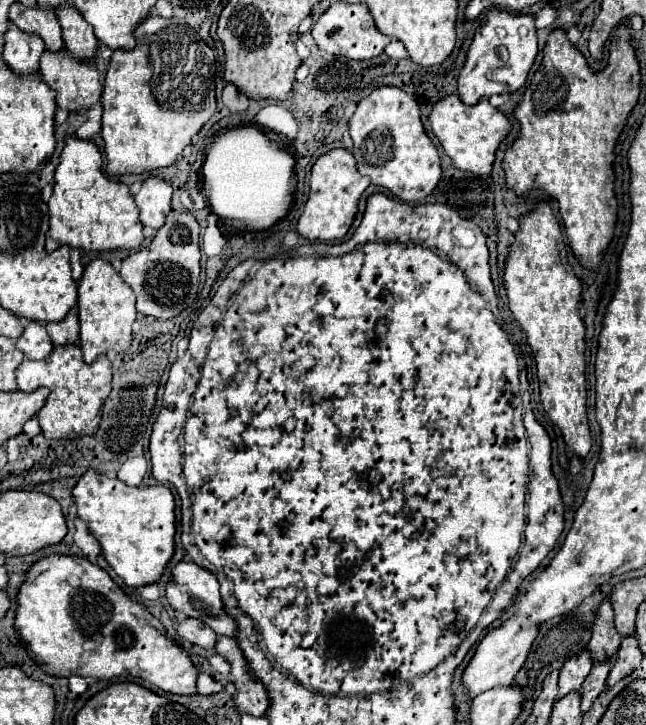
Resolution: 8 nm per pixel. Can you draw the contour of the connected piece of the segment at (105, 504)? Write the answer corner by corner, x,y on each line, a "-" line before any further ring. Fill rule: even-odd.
89,468
75,484
73,498
79,518
101,544
109,566
127,586
157,582
175,550
175,502
167,486
127,486

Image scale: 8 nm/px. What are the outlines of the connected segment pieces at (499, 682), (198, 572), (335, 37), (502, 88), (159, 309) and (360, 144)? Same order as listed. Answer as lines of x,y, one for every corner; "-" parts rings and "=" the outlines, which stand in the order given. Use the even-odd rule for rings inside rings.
511,616
501,626
489,630
485,634
485,638
479,642
473,658
469,660
469,664
461,676
461,684
465,688
467,698
475,698
481,692
497,688
497,686
511,686
515,674
519,672
519,668
523,666
523,662
529,654
535,634
537,634
537,626
529,624
527,618
519,618
519,616
=
181,560
181,562
175,564
175,568
171,570
171,574
173,574
173,578
165,586
165,596
167,596
167,602
171,604
173,610
183,612
185,616
193,616
193,618
203,620
219,636
235,636
235,622
233,622
233,618
229,618
225,614
225,610
221,614
219,582
217,582
217,578
211,572
207,572
205,568
201,568
201,566
193,564
193,562
=
333,2
315,22
311,30
315,44
335,56
345,56
353,60
369,60
383,52
383,48
391,42
389,36
381,34
373,22
373,16
369,14
369,8
365,4
349,4
349,2
=
489,10
483,26
475,32
467,52
467,60
457,78
457,94
463,104
475,104
479,98
515,92
527,82
529,68
537,56
537,28
531,14
515,14
507,10
=
171,210
149,248
141,248
121,262
121,278
137,296
137,312
157,320
177,316
193,304
199,292
199,224
191,212
=
379,86
375,88
367,98
363,98
357,104
355,114
349,120
349,136
353,140
353,156
357,160
357,170
363,176
369,176
373,184
387,188
391,194
395,194
403,202
421,202
425,196
433,192
441,178
441,158
433,142
423,130
421,118
419,118
419,106
417,102
405,94
401,88
395,86

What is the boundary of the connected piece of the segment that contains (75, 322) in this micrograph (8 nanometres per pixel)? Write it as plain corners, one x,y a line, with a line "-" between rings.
71,308
63,320
59,320
59,322
47,322
45,328
49,332
51,342
57,344
57,346
75,342
77,336
79,336
79,318
77,318
75,308

